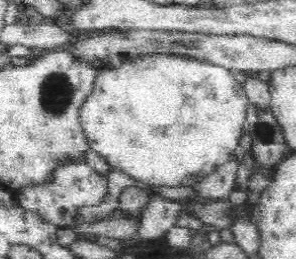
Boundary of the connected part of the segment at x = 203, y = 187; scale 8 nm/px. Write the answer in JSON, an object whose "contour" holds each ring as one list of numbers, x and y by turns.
{"contour":[[229,160,218,166,211,174,192,184,197,196,209,199,227,200,235,188,239,187,236,181,239,160]]}

